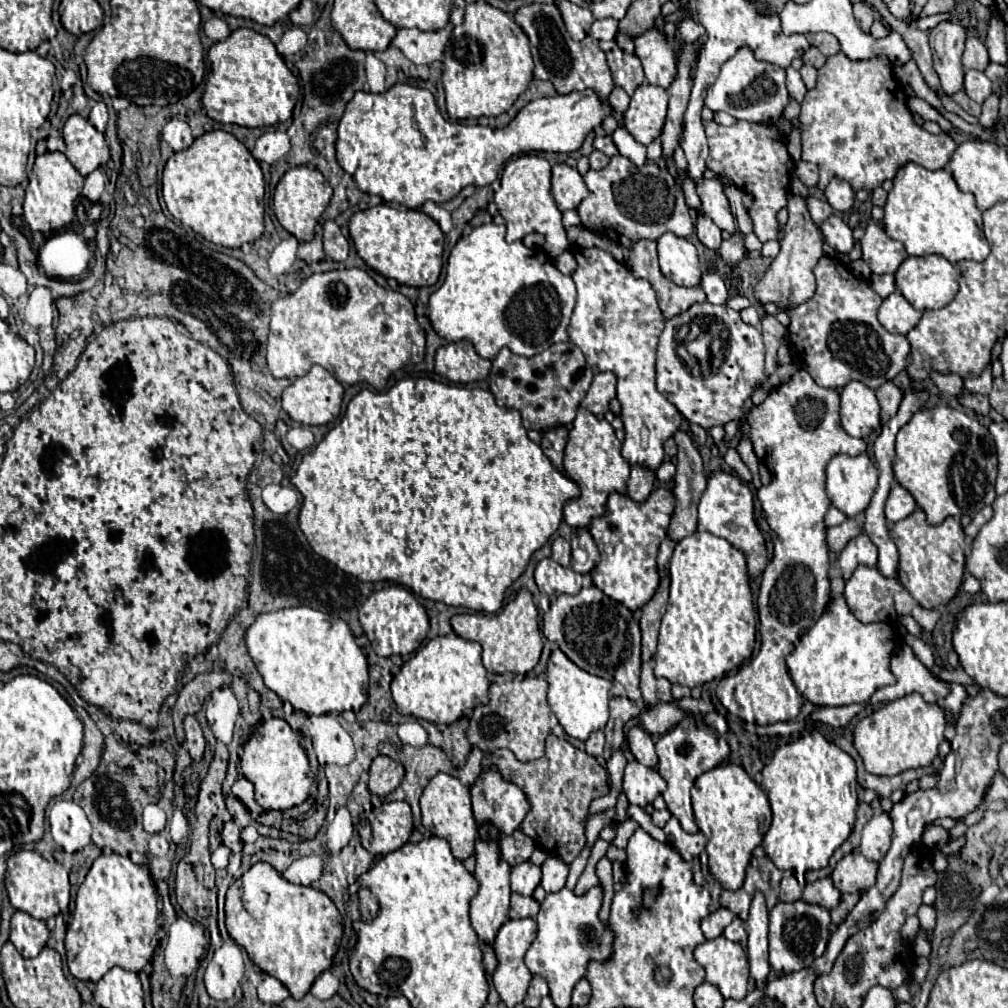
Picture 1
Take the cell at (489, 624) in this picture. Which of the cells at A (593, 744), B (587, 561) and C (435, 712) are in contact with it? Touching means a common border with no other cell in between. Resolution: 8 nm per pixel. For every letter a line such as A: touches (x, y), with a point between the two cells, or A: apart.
A: apart
B: apart
C: touches (475, 642)

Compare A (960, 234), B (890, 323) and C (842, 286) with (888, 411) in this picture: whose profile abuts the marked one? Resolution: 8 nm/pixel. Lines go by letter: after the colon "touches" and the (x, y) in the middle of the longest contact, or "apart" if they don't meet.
A: apart
B: apart
C: touches (883, 384)

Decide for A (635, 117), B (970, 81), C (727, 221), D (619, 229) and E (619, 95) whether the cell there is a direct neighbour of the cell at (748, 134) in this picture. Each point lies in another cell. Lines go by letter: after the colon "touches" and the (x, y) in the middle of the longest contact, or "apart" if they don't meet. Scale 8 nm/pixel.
A: apart
B: apart
C: touches (727, 177)
D: apart
E: apart

